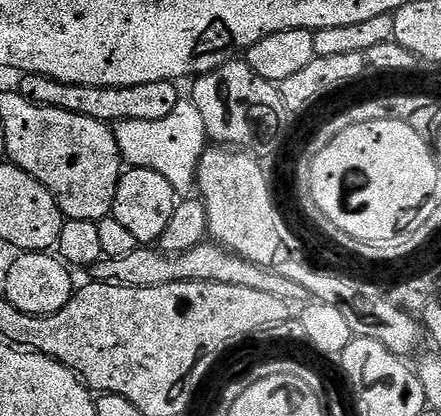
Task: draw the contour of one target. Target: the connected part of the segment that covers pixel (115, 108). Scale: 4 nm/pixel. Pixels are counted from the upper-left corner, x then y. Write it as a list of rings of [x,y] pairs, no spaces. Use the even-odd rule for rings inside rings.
[[[23,74],[18,91],[30,103],[54,107],[62,111],[70,111],[74,115],[86,115],[90,119],[98,119],[105,123],[129,121],[130,119],[166,119],[174,107],[182,100],[177,82],[138,83],[138,87],[86,87],[74,83],[62,83],[58,79],[50,79],[46,75]]]

